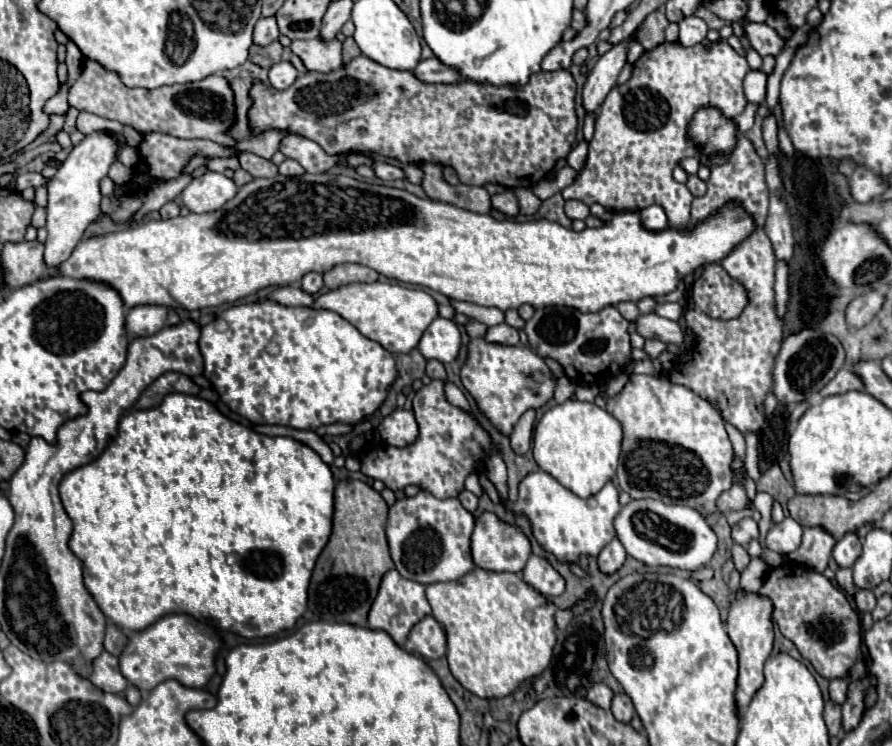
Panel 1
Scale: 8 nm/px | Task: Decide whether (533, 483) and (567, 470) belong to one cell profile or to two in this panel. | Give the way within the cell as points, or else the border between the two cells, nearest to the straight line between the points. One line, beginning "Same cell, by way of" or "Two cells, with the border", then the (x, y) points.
Two cells, with the border (541, 471), (550, 474), (552, 478), (558, 480), (562, 486), (571, 490), (580, 498), (589, 498), (600, 492), (608, 482), (614, 481)

